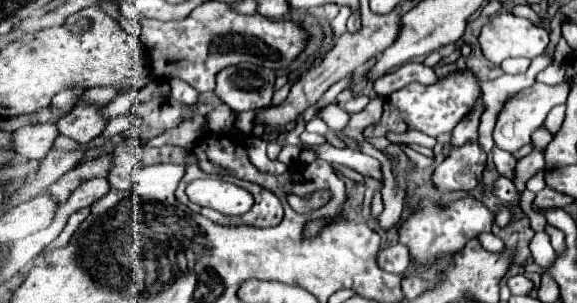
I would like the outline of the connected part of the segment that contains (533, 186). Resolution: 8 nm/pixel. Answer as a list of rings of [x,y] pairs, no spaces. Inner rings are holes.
[[[540,169],[535,176],[526,182],[526,188],[534,193],[538,193],[546,186],[544,179],[544,170]]]

